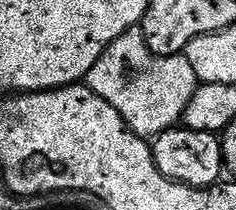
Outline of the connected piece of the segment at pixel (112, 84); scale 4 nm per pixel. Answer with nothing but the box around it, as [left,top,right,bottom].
[85,25,200,138]

